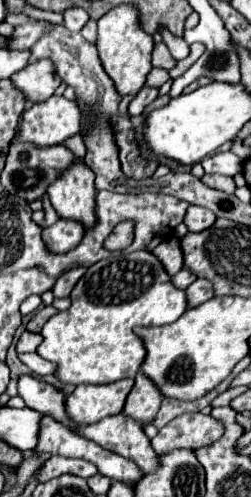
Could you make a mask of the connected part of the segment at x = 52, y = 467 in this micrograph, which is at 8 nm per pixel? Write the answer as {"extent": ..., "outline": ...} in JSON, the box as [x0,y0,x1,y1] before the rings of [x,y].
{"extent":[40,457,98,481],"outline":[[[50,457],[40,469],[40,479],[48,481],[48,479],[60,477],[64,473],[72,473],[72,475],[80,475],[80,477],[92,477],[98,473],[98,469],[88,461],[68,459],[68,457]]]}

